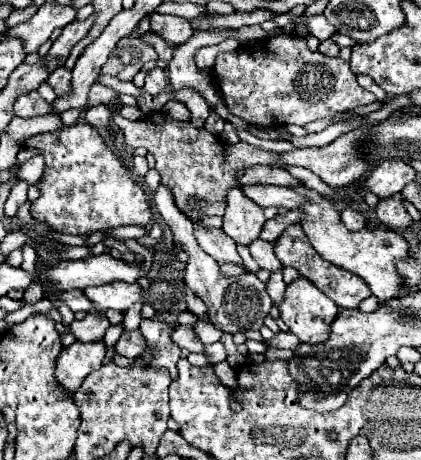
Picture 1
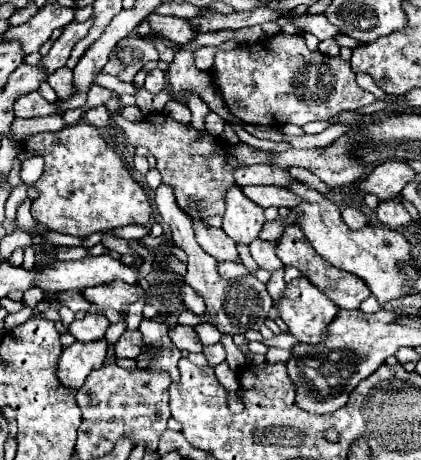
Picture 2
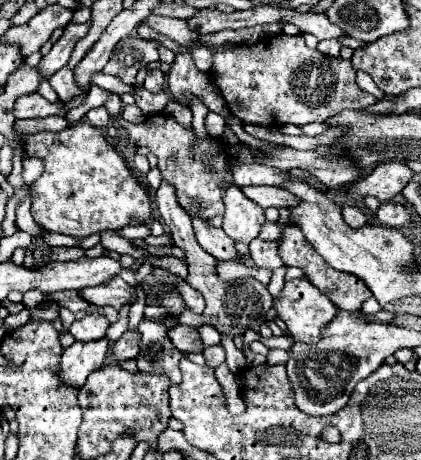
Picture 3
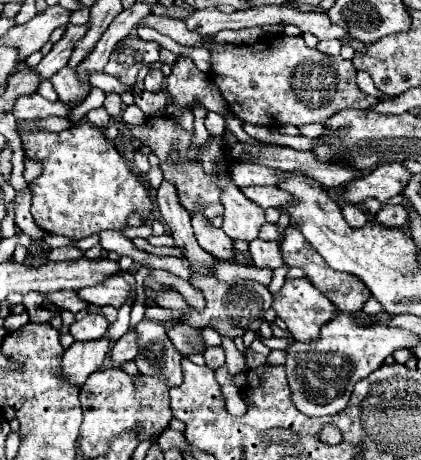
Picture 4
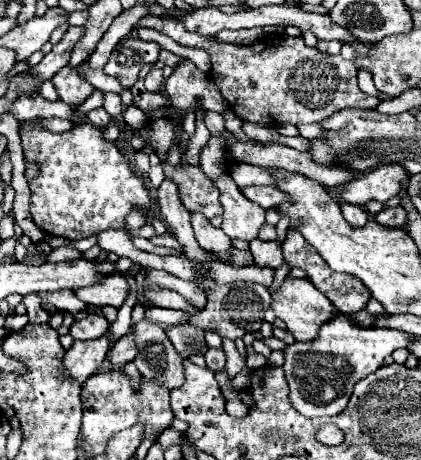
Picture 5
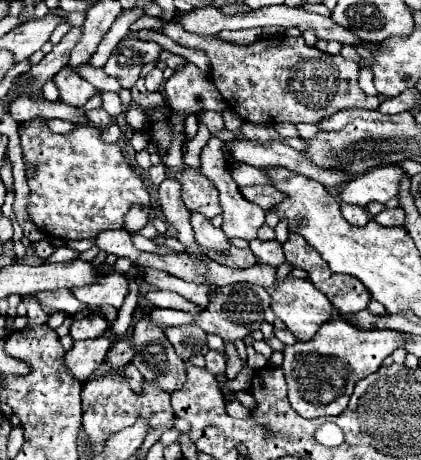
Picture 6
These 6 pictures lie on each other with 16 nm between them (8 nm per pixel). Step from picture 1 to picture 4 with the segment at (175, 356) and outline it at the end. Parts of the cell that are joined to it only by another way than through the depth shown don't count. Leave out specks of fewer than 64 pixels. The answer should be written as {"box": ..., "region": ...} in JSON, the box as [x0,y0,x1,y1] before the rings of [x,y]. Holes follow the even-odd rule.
{"box":[134,318,182,386],"region":[[[144,318],[136,326],[136,332],[140,352],[134,360],[138,370],[148,376],[164,376],[168,380],[168,386],[178,386],[182,382],[182,370],[180,370],[182,356],[168,340],[166,328],[158,322]]]}

